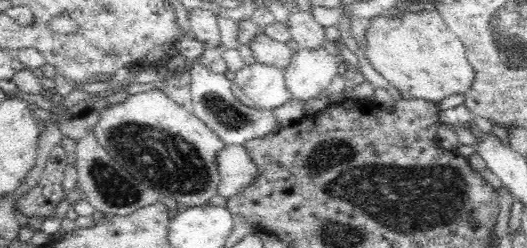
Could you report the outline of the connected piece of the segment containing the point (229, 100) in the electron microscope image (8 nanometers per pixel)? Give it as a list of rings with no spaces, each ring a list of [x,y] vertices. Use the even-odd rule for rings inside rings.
[[[201,62],[191,66],[191,104],[193,114],[206,127],[214,131],[218,139],[226,145],[244,146],[254,138],[263,138],[274,132],[279,121],[273,111],[257,109],[241,102],[238,94],[232,89],[232,84],[226,74],[216,74],[208,70]]]

